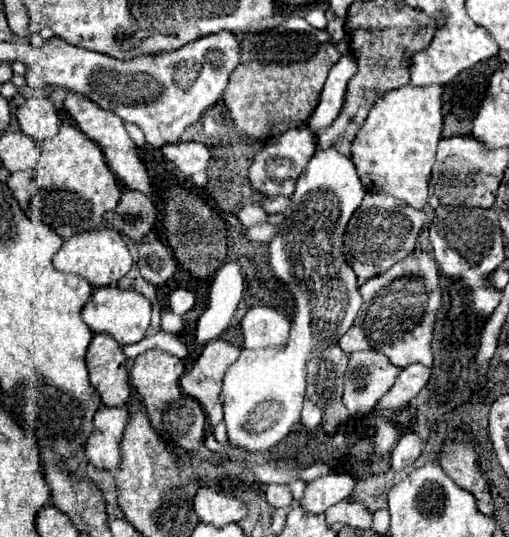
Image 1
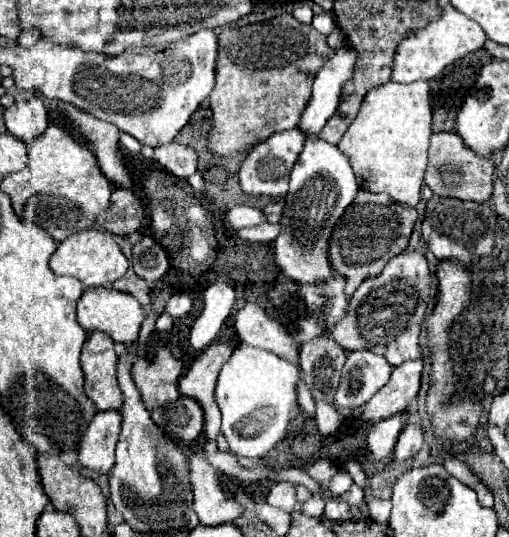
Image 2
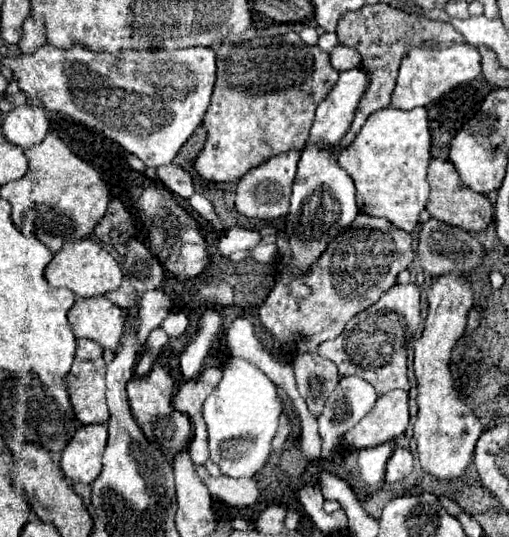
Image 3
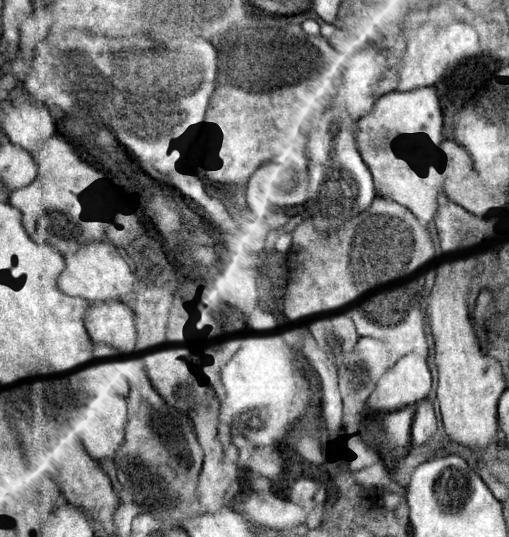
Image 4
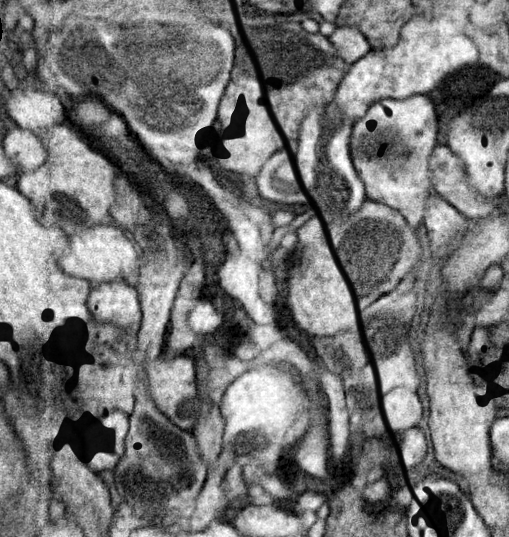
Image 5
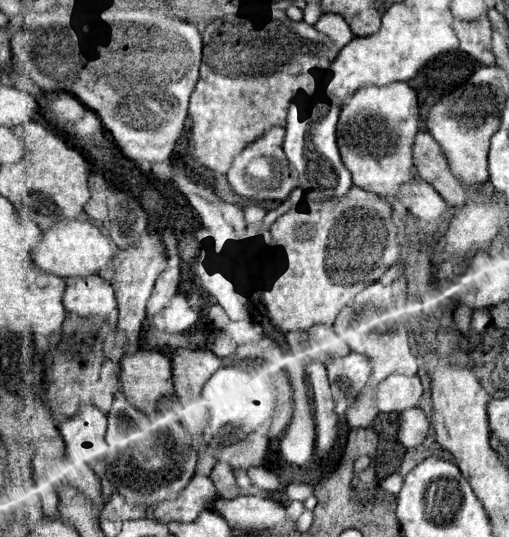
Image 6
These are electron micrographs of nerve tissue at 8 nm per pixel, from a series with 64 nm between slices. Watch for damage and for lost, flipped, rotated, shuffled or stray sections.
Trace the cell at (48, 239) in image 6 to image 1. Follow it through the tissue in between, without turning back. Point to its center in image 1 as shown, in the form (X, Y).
(101, 257)

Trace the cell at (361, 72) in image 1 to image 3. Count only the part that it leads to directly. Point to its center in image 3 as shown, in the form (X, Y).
(381, 33)

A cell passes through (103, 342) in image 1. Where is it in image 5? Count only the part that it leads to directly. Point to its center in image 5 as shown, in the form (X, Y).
(106, 369)

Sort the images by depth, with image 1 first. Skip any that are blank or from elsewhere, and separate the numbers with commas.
1, 2, 3, 4, 5, 6

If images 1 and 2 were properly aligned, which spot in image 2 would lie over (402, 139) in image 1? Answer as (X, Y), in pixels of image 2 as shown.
(394, 135)

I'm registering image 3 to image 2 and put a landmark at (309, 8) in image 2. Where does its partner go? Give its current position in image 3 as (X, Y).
(315, 31)

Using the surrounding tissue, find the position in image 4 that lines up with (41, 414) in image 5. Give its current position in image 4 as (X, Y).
(34, 409)

